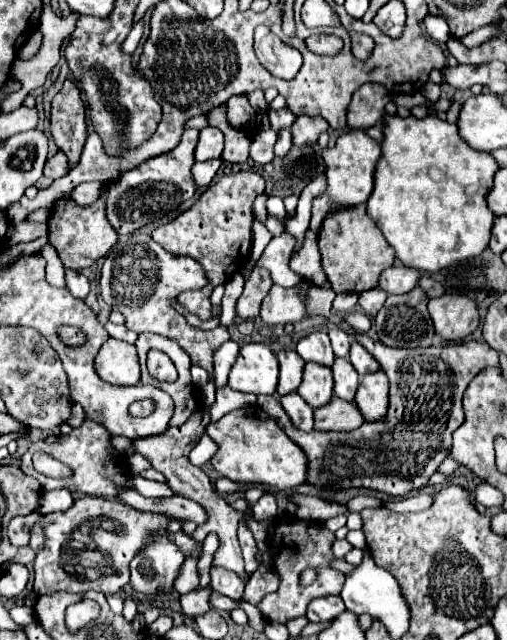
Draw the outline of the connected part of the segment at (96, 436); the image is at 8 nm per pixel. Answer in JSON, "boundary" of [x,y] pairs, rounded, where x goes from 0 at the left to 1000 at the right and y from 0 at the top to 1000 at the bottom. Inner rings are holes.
{"boundary":[[[168,655],[156,670],[144,670],[140,680],[124,680],[120,689],[108,695],[93,695],[85,689],[61,692],[53,708],[41,714],[41,736],[69,745],[81,755],[81,761],[93,767],[136,764],[136,767],[160,767],[160,770],[183,773],[183,777],[219,777],[223,780],[223,777],[231,777],[231,758],[250,758],[254,733],[250,733],[250,720],[243,714],[219,714],[211,708],[211,698],[215,698],[215,673],[203,664]],[[73,705],[85,705],[85,708],[101,711],[105,717],[128,723],[132,730],[144,733],[144,742],[132,748],[101,748],[101,745],[73,739],[61,723],[61,714]]]}

